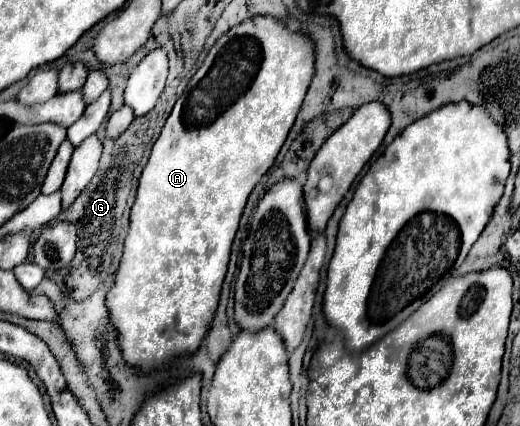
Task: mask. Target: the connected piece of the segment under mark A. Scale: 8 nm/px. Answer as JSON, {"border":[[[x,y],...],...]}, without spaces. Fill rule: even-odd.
{"border":[[[253,17],[253,19],[245,21],[243,25],[233,27],[221,39],[217,39],[217,43],[211,47],[209,55],[205,57],[203,65],[197,69],[197,73],[189,81],[185,93],[177,99],[159,139],[155,141],[155,145],[151,149],[151,157],[141,173],[137,197],[131,207],[131,219],[129,219],[129,231],[127,231],[125,245],[123,245],[123,255],[121,255],[117,273],[115,273],[113,287],[109,289],[107,301],[105,301],[105,307],[109,311],[109,323],[117,331],[117,347],[121,347],[121,357],[125,359],[125,363],[129,367],[137,367],[137,371],[157,371],[159,367],[175,361],[177,357],[193,355],[201,347],[203,339],[207,337],[207,333],[211,329],[211,323],[213,323],[219,299],[221,299],[221,285],[223,285],[223,279],[227,273],[233,237],[239,229],[239,219],[241,219],[243,207],[247,203],[247,197],[253,191],[253,187],[259,183],[259,179],[269,171],[279,149],[283,147],[287,133],[293,127],[297,111],[303,103],[307,87],[311,83],[311,77],[313,77],[313,43],[303,35],[289,33],[281,23],[277,23],[271,17]]]}

